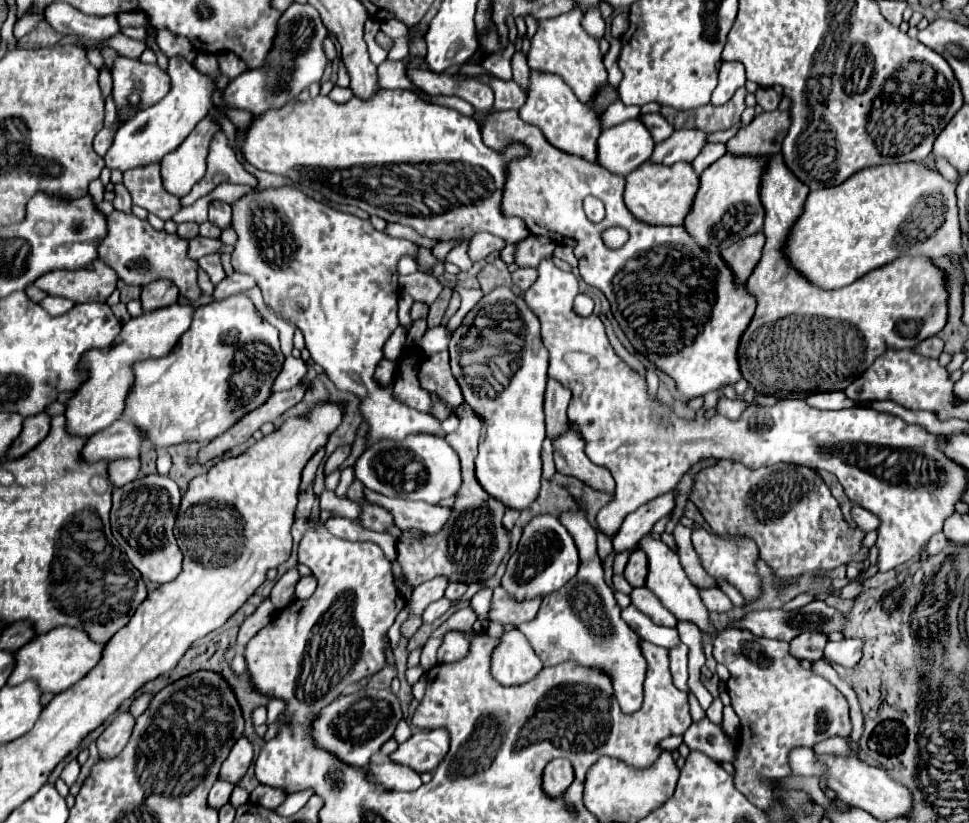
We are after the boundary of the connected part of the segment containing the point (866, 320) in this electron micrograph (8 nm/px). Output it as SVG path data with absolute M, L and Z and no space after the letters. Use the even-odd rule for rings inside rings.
M781 152L769 156L767 166L761 174L761 188L759 188L761 204L765 208L763 232L767 242L757 268L753 270L753 274L745 284L747 292L757 300L757 308L753 320L749 322L747 330L739 340L737 358L739 358L741 376L749 382L749 386L759 396L777 396L779 400L807 398L819 392L845 390L849 382L861 376L861 372L865 372L877 356L881 356L889 348L903 350L917 346L921 340L935 336L945 326L947 320L947 302L945 302L947 294L943 288L943 276L927 258L901 256L899 260L893 260L891 264L885 264L839 290L817 288L809 284L793 268L789 268L789 262L781 252L781 242L789 234L797 216L801 214L807 192L809 188L801 180L795 180L785 160L781 160Z

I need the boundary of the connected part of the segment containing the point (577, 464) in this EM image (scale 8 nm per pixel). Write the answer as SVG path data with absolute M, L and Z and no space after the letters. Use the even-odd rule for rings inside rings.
M567 422L567 428L561 436L553 438L553 458L557 472L565 476L579 478L581 482L609 492L615 492L615 480L607 468L599 468L585 456L585 440L577 436L577 428L573 428L571 422Z

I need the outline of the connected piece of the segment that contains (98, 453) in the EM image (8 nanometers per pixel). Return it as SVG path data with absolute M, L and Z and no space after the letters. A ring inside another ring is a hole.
M117 420L113 426L91 436L81 450L83 462L99 462L99 460L117 460L117 458L137 458L141 446L139 430L127 420Z

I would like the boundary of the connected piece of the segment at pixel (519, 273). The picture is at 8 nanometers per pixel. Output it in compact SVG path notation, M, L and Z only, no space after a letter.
M517 268L513 274L511 274L513 282L525 292L537 278L537 270L535 268Z

